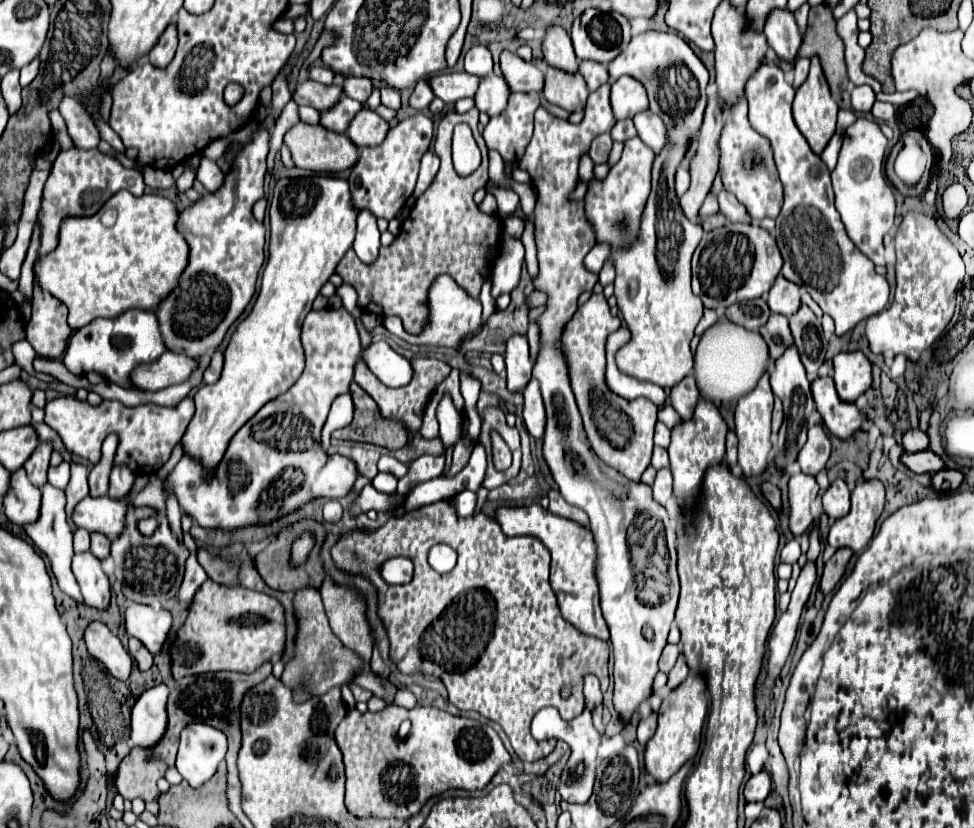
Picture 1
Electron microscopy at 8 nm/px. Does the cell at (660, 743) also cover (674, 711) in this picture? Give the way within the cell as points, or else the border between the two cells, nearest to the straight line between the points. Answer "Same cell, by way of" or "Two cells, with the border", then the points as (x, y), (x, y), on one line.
Same cell, by way of (669, 729)

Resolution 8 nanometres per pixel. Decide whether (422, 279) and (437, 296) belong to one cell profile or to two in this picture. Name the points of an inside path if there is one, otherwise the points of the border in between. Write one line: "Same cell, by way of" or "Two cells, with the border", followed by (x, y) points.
Two cells, with the border (384, 318), (398, 316), (408, 333), (418, 334), (422, 331), (427, 321), (428, 291), (434, 279), (441, 274), (448, 274), (472, 297), (478, 298)

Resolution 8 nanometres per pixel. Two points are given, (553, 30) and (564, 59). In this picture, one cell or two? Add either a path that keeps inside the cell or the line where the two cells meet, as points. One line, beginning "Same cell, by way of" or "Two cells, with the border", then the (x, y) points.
Same cell, by way of (562, 45)

